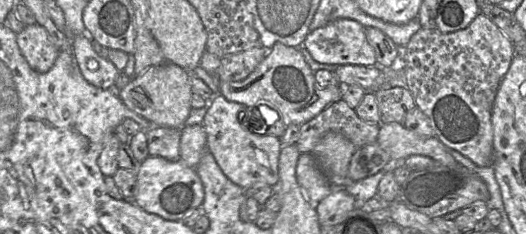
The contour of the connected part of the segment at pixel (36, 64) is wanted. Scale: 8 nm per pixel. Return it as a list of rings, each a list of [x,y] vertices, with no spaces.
[[[37,23],[26,25],[17,34],[17,45],[30,67],[39,73],[49,71],[59,55],[47,30]]]

